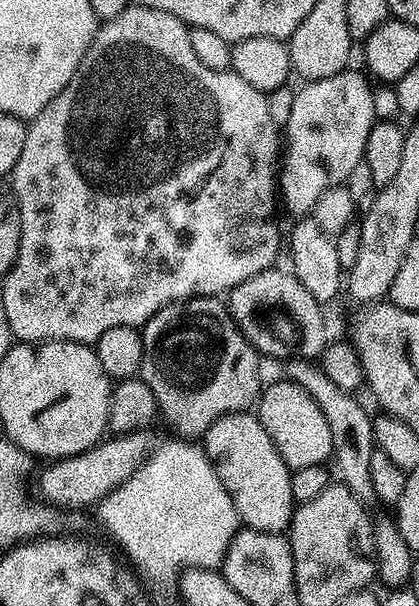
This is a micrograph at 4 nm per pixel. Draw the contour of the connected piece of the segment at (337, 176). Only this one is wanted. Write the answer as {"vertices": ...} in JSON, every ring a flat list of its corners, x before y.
{"vertices":[[352,71,336,73,327,79,302,84,300,86,302,89,298,88,295,92,291,119,287,119,283,127,283,160,279,165,279,197,284,208,286,205,294,213,292,215,294,218,300,219,312,214,319,195,323,195,323,191,331,187,344,185,351,171,365,156,367,135,375,123,374,86,369,85,370,78,364,72,361,73]]}

